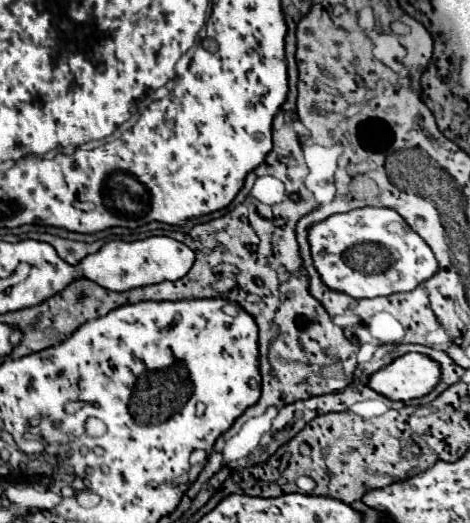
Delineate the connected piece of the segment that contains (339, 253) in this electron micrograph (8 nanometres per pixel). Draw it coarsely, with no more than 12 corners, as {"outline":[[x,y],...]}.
{"outline":[[392,208],[334,214],[308,232],[328,288],[410,292],[438,272]]}

